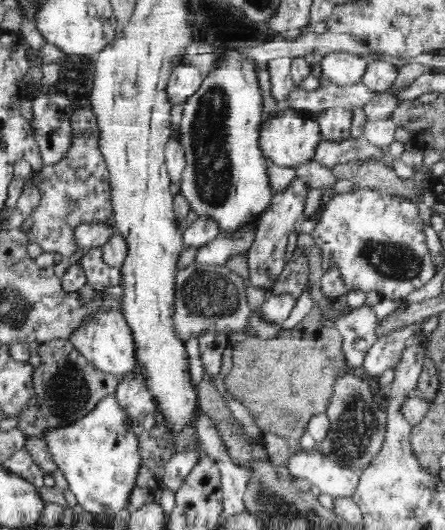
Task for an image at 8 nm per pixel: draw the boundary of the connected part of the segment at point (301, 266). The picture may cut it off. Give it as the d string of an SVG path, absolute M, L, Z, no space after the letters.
M296 246L292 251L292 257L288 259L288 263L280 275L280 279L276 281L274 290L270 291L271 295L280 295L280 293L292 293L293 297L300 297L301 293L306 289L308 284L308 259L302 247Z

